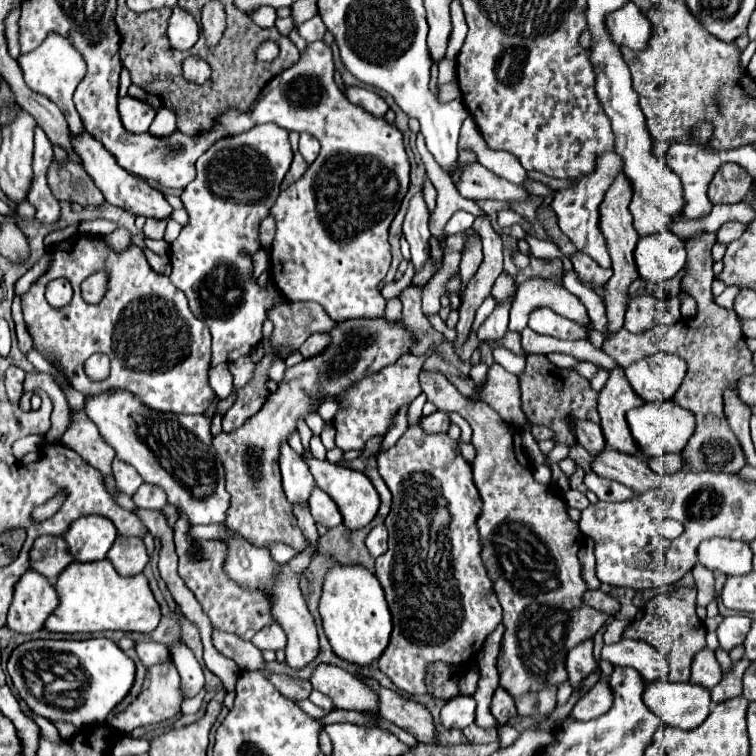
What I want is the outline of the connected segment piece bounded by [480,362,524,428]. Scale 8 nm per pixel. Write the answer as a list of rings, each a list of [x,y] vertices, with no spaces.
[[[494,362],[488,370],[488,382],[482,388],[480,398],[492,406],[504,422],[512,426],[524,424],[524,412],[520,402],[520,378],[504,370],[498,362]]]

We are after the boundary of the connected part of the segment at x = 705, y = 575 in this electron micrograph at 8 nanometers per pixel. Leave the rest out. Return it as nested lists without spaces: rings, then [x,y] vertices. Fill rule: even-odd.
[[[696,564],[692,572],[694,572],[694,582],[696,582],[697,588],[696,605],[707,606],[712,600],[718,598],[716,590],[714,590],[714,576],[708,568],[704,568],[700,564]]]

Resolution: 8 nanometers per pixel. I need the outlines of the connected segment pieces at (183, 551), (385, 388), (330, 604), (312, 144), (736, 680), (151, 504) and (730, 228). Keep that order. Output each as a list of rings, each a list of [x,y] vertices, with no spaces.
[[[180,516],[174,528],[176,554],[180,558],[178,574],[184,580],[184,584],[192,590],[196,600],[200,602],[204,614],[212,622],[212,628],[236,634],[244,640],[250,640],[260,628],[272,624],[272,616],[268,614],[268,598],[264,598],[264,594],[240,590],[240,586],[236,586],[220,570],[224,562],[224,544],[220,544],[218,540],[190,540],[186,538],[186,530],[188,530],[188,520]]]
[[[404,356],[396,366],[386,366],[380,370],[380,374],[370,374],[368,378],[362,378],[352,386],[352,390],[344,392],[340,402],[340,412],[334,416],[334,428],[336,428],[336,446],[342,450],[360,450],[368,442],[368,438],[376,434],[386,434],[390,416],[394,410],[402,408],[404,404],[410,404],[416,396],[422,394],[418,374],[422,370],[422,356]]]
[[[336,564],[328,568],[318,610],[324,632],[340,658],[354,664],[372,664],[384,652],[392,632],[392,616],[378,578],[362,564]]]
[[[300,134],[300,154],[304,156],[304,160],[308,162],[308,164],[312,164],[314,160],[316,160],[316,156],[318,156],[318,150],[320,150],[320,144],[318,144],[318,140],[314,138],[314,136],[310,136],[310,134]]]
[[[742,658],[740,662],[732,664],[730,672],[726,672],[726,674],[722,676],[720,684],[710,690],[714,704],[724,702],[724,700],[730,700],[730,698],[742,694],[742,674],[744,674],[744,670],[746,670],[748,666],[750,666],[750,660],[748,660],[748,658]]]
[[[142,484],[134,492],[132,500],[138,508],[148,508],[148,510],[162,510],[166,506],[166,494],[152,484]]]
[[[730,221],[725,223],[716,233],[717,241],[720,244],[730,244],[732,240],[740,238],[746,229],[746,224],[743,224],[738,221]]]

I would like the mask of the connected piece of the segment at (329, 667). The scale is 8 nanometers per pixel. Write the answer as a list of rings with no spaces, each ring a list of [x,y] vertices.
[[[318,664],[310,676],[310,684],[312,688],[330,696],[336,708],[376,712],[376,694],[368,686],[364,686],[356,676],[348,674],[336,664]]]

